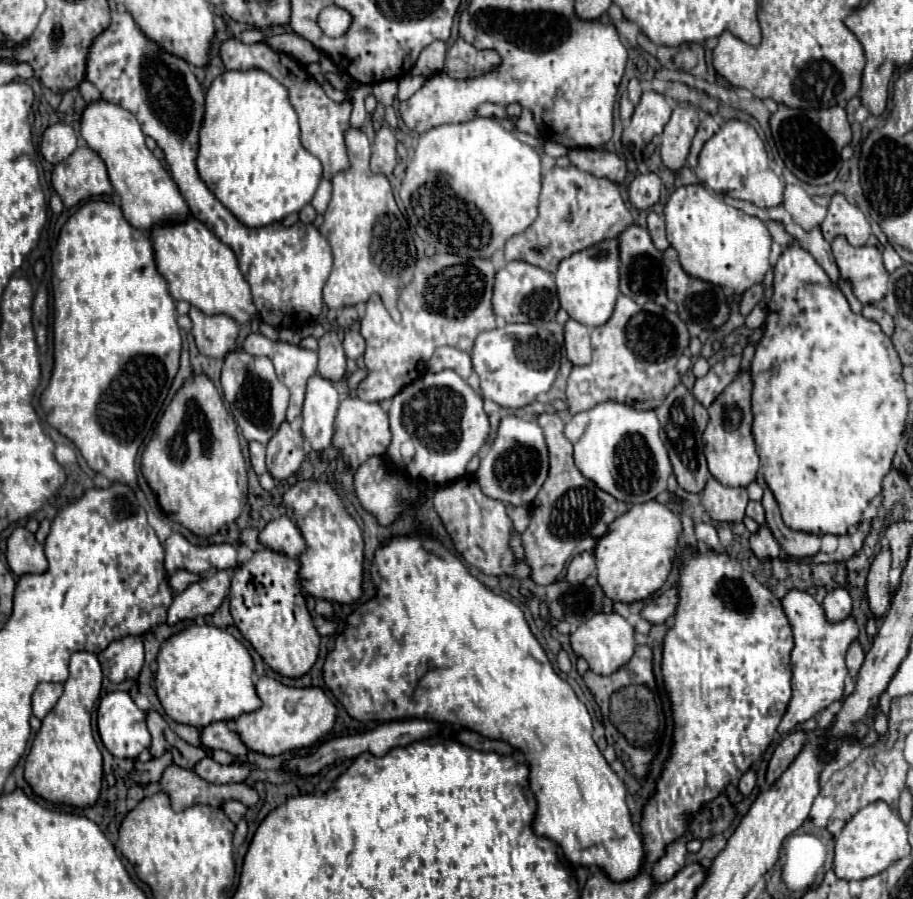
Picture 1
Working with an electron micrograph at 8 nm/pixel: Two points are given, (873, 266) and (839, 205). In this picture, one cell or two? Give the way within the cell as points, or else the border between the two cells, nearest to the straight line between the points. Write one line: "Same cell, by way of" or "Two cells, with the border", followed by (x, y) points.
Two cells, with the border (830, 242), (833, 242), (833, 239), (838, 236), (846, 237), (847, 241), (855, 247), (860, 247), (870, 242)

